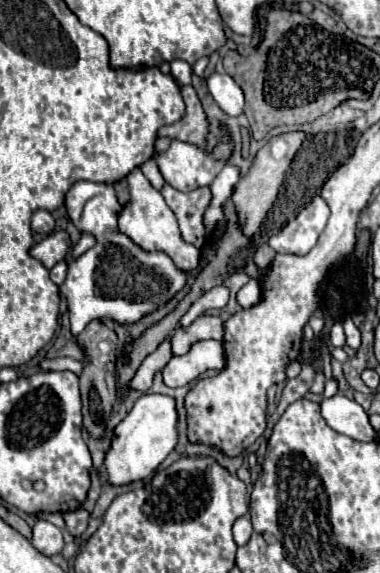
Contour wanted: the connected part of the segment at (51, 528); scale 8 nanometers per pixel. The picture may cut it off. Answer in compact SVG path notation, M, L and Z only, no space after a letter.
M39 519L33 525L33 539L31 539L31 543L43 555L49 555L49 557L57 555L63 549L63 531L59 527L55 527L53 523Z

